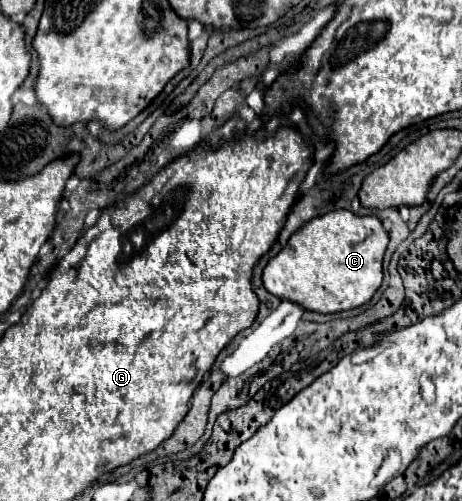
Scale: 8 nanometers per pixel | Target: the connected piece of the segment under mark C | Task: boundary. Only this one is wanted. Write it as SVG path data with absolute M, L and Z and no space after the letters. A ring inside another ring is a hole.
M346 209L330 211L308 221L286 247L264 267L264 287L308 311L338 313L356 309L372 299L382 285L382 257L388 247L388 231L374 215L354 215Z

